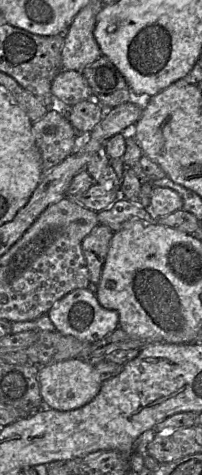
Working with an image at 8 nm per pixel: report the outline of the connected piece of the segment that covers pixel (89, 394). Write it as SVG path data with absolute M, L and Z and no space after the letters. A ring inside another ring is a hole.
M77 358L40 367L38 378L42 406L58 411L70 411L88 404L97 396L103 383L93 365Z

